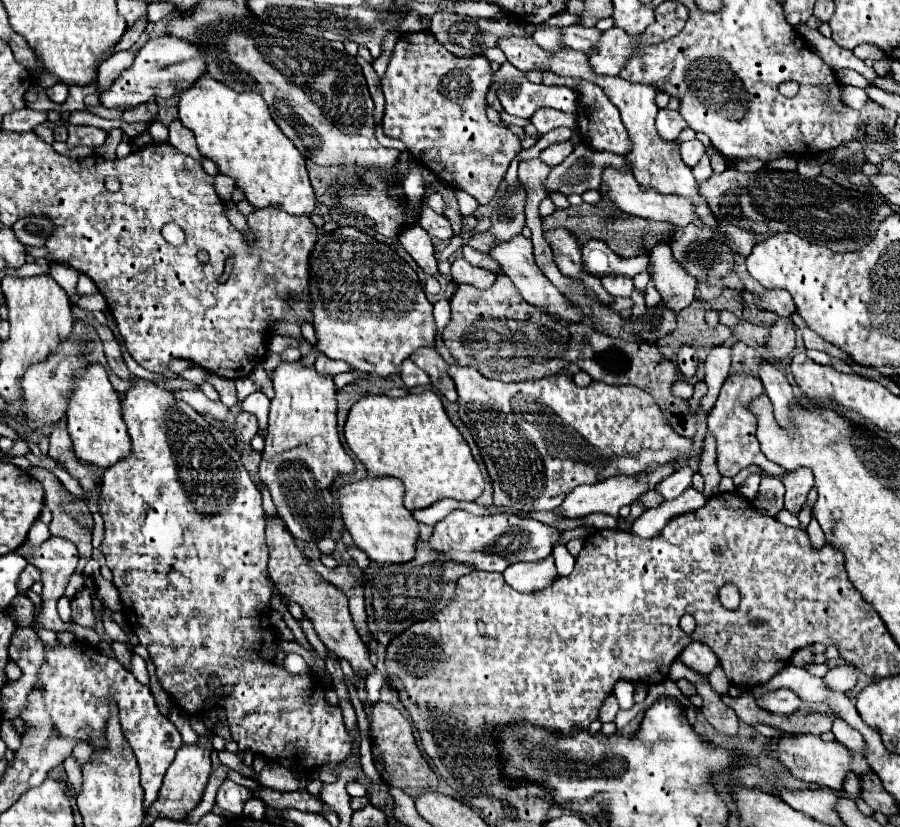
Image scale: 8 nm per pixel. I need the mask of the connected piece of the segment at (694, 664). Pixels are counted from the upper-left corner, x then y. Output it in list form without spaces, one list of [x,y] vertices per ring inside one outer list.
[[[691,642],[679,656],[683,660],[685,666],[693,668],[695,672],[699,674],[709,674],[715,666],[719,666],[719,660],[717,656],[713,654],[713,650],[705,644],[699,644],[699,642]]]

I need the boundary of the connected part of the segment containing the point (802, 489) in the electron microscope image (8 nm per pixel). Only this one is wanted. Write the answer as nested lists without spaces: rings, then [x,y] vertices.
[[[801,468],[797,472],[789,472],[785,478],[781,478],[781,482],[785,484],[787,492],[785,492],[785,510],[789,510],[791,514],[799,514],[801,508],[807,502],[807,494],[813,486],[813,474],[807,468]]]

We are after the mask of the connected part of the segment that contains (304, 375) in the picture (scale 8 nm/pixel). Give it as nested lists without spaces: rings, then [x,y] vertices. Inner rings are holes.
[[[299,360],[297,362],[281,362],[277,370],[273,372],[273,388],[275,388],[275,398],[271,402],[269,410],[269,428],[265,436],[265,448],[263,448],[263,458],[259,466],[259,478],[267,484],[273,504],[277,508],[277,514],[283,518],[287,524],[289,532],[303,542],[317,542],[323,536],[327,536],[333,512],[327,512],[333,508],[333,492],[331,486],[333,482],[341,476],[347,474],[351,476],[355,472],[355,464],[351,456],[343,450],[337,434],[337,400],[335,400],[335,384],[331,376],[319,376],[317,370],[305,368]]]

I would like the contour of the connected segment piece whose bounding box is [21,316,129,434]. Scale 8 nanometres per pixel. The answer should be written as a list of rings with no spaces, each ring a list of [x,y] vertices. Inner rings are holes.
[[[83,316],[83,318],[75,320],[69,340],[65,340],[65,344],[61,344],[61,348],[57,348],[57,352],[53,352],[53,356],[49,356],[49,360],[45,360],[45,364],[35,364],[33,368],[29,368],[29,372],[25,372],[25,376],[21,380],[21,388],[23,388],[21,414],[33,432],[41,434],[41,424],[55,426],[59,420],[65,418],[65,412],[69,408],[69,380],[73,378],[73,372],[77,368],[83,368],[85,364],[101,364],[103,368],[107,368],[109,380],[111,380],[115,392],[117,394],[129,392],[129,382],[117,378],[111,372],[111,368],[107,366],[107,360],[105,360],[105,354],[101,348],[101,340],[95,330],[95,320],[89,320],[89,316]]]

